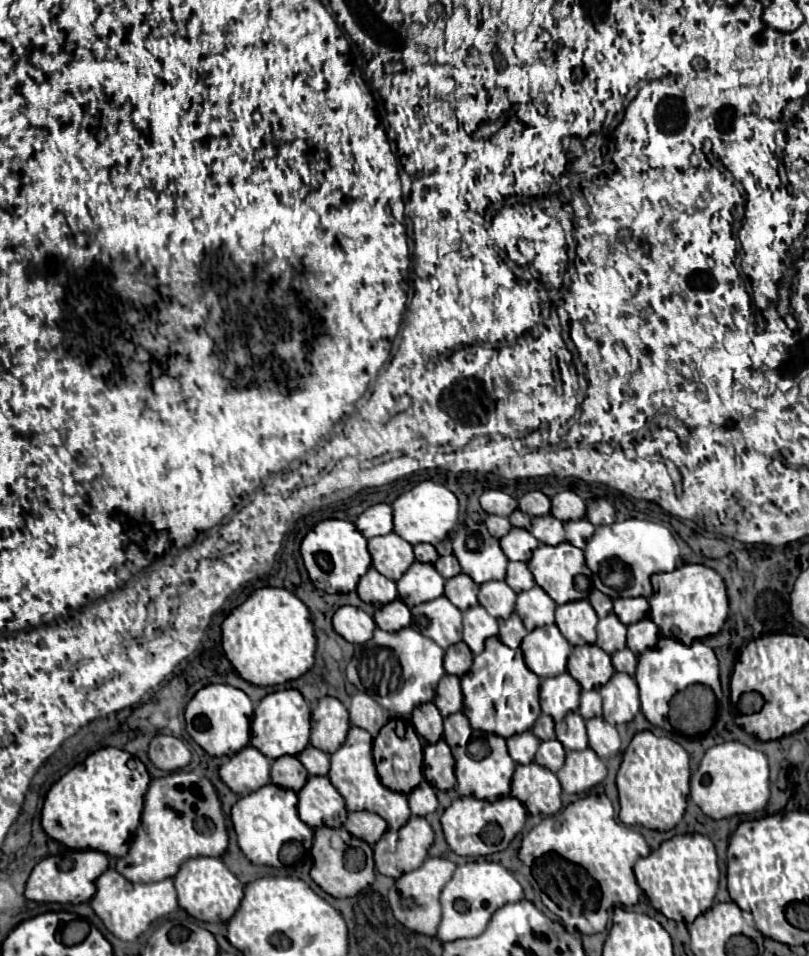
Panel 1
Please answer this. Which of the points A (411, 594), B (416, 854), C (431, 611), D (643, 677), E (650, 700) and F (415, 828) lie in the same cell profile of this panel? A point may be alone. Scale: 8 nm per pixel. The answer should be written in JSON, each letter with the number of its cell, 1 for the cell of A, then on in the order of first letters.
{"A":1,"B":2,"C":3,"D":4,"E":4,"F":2}

